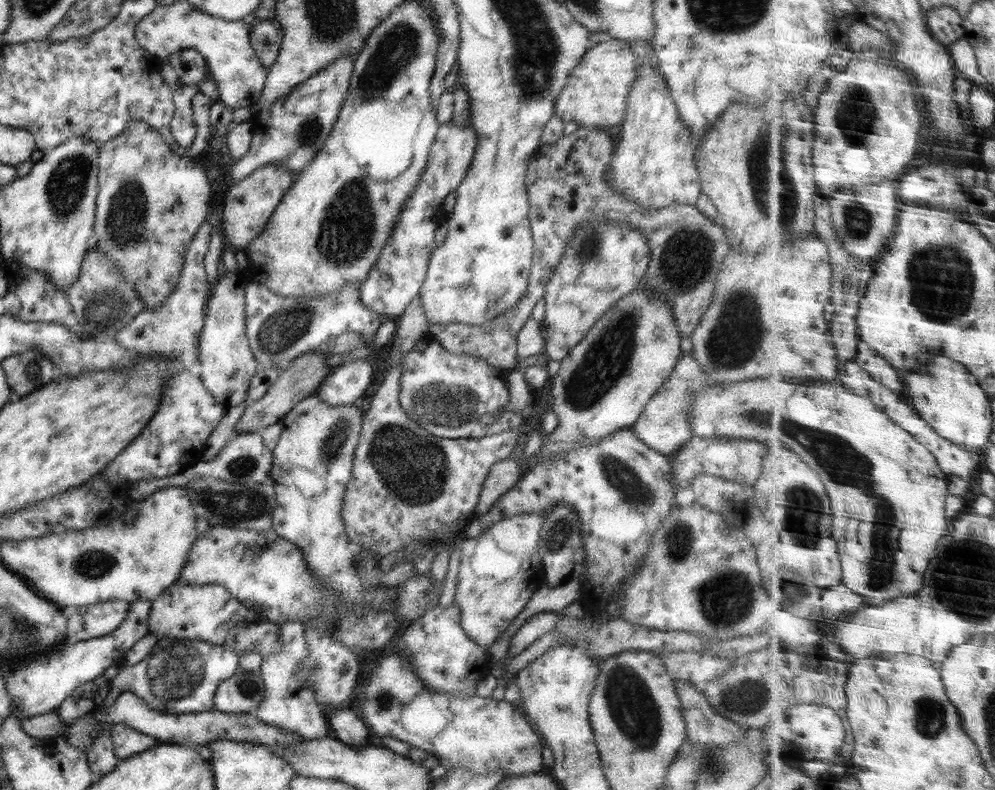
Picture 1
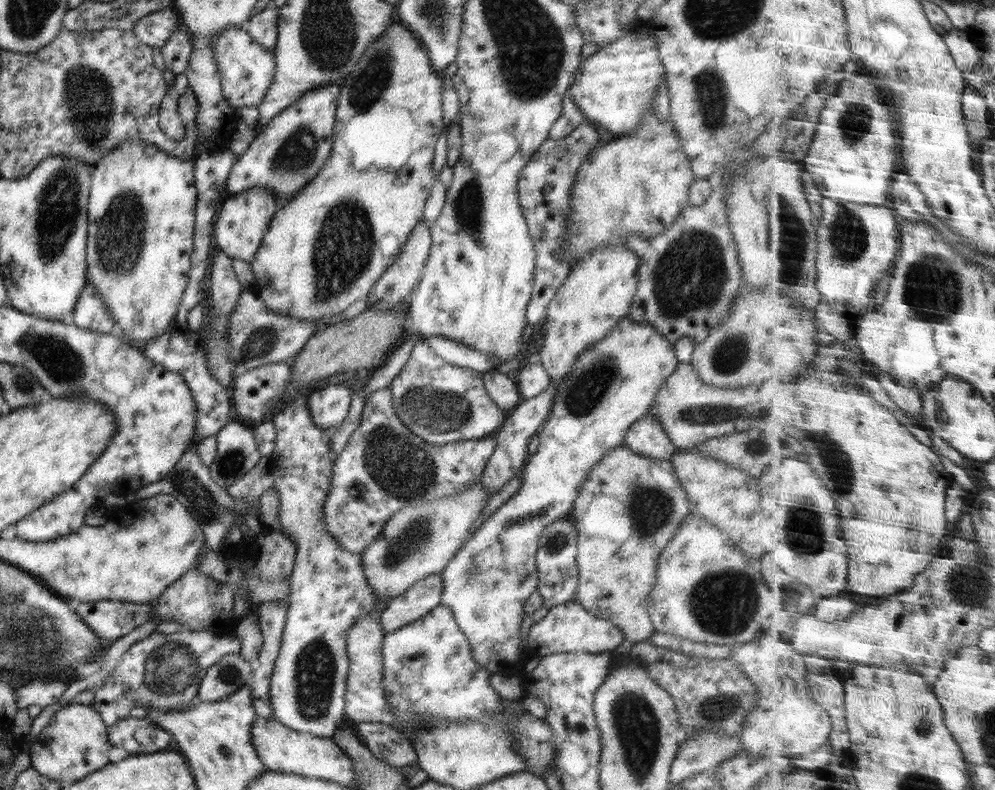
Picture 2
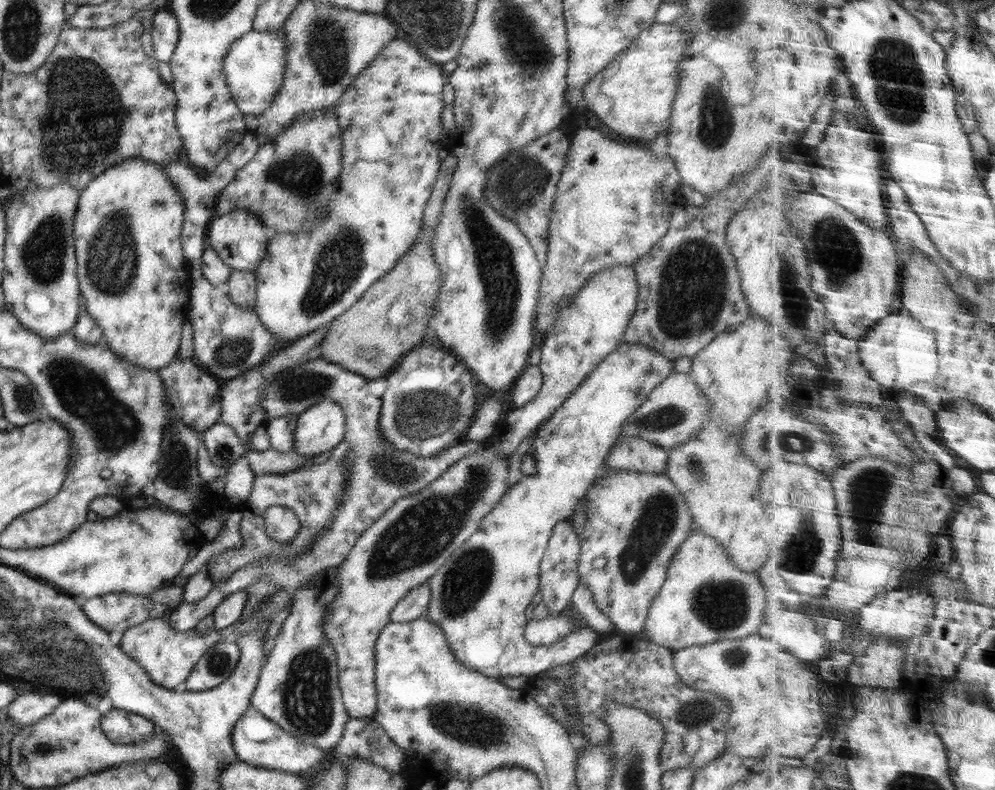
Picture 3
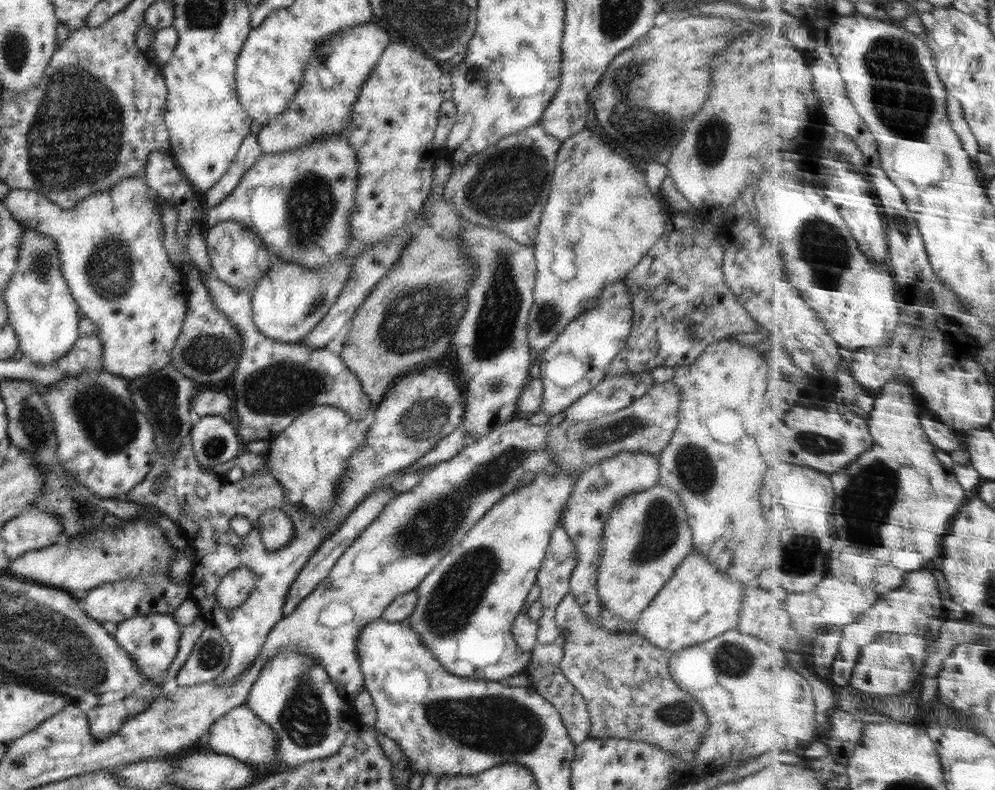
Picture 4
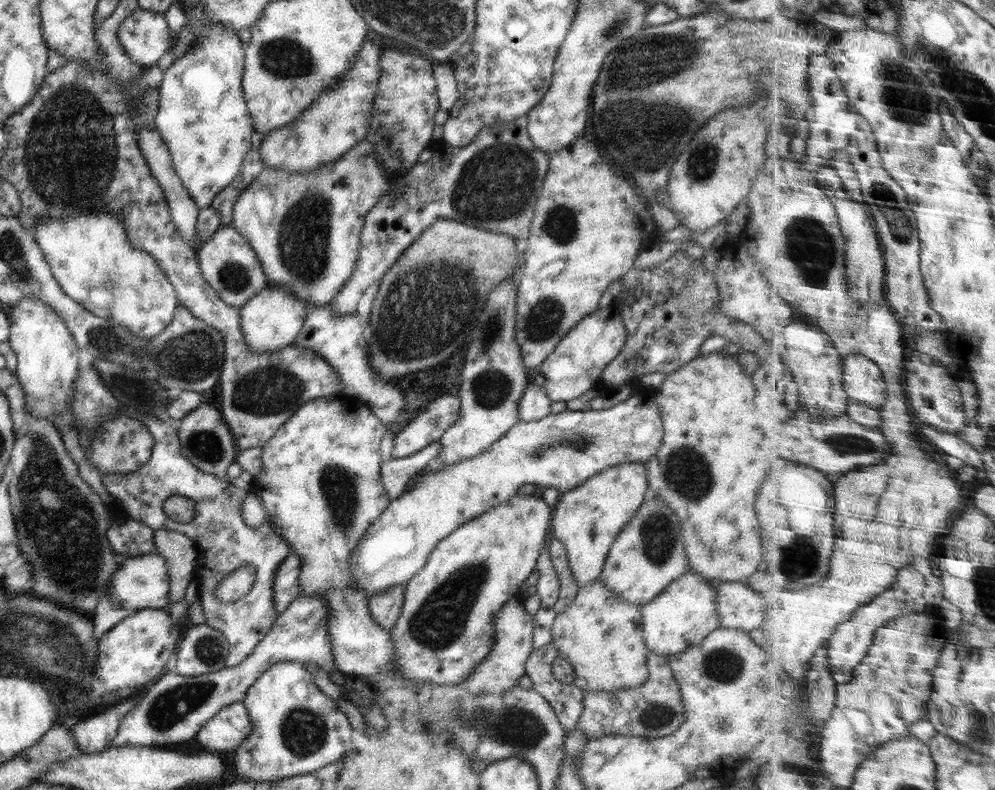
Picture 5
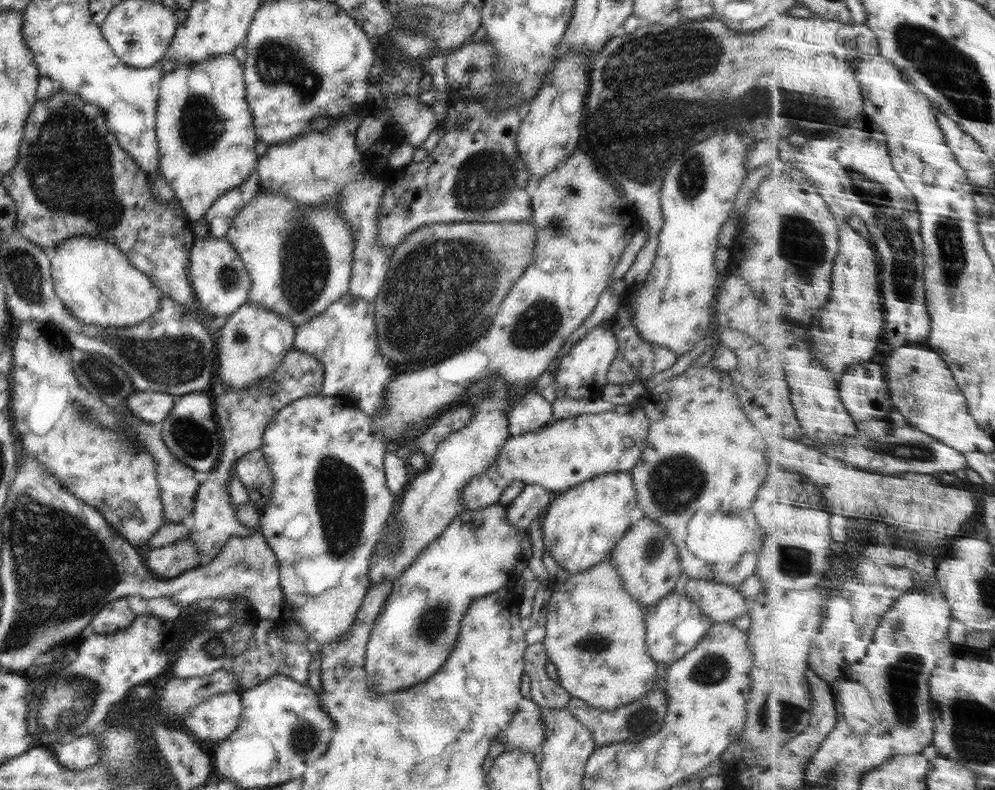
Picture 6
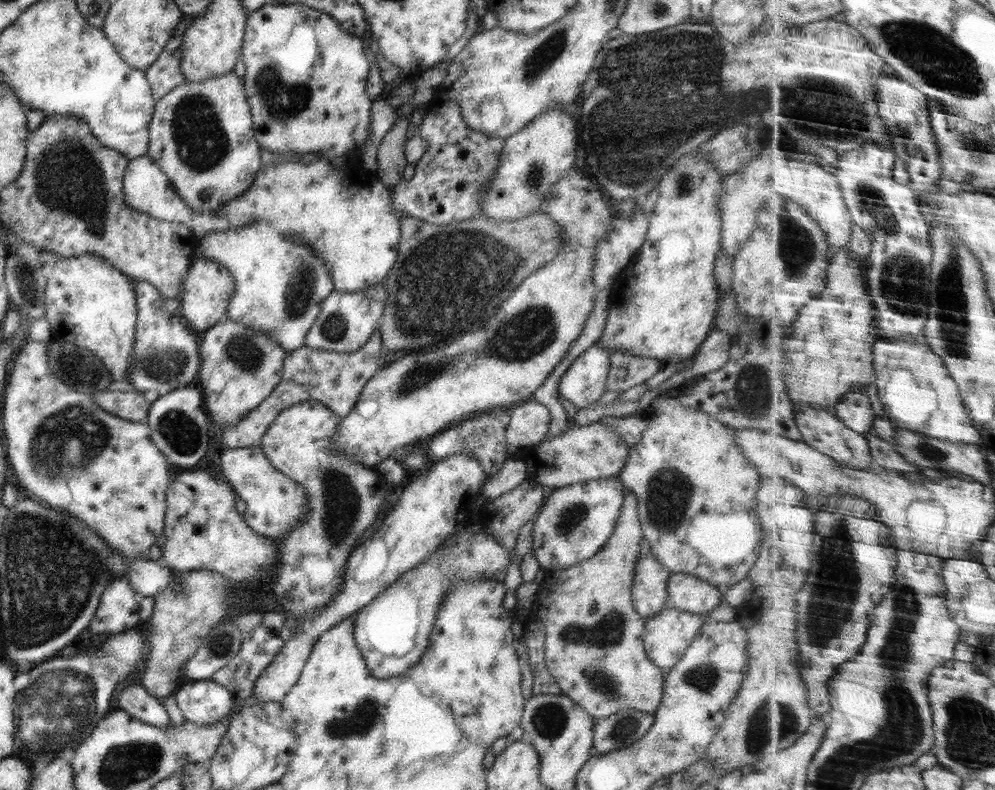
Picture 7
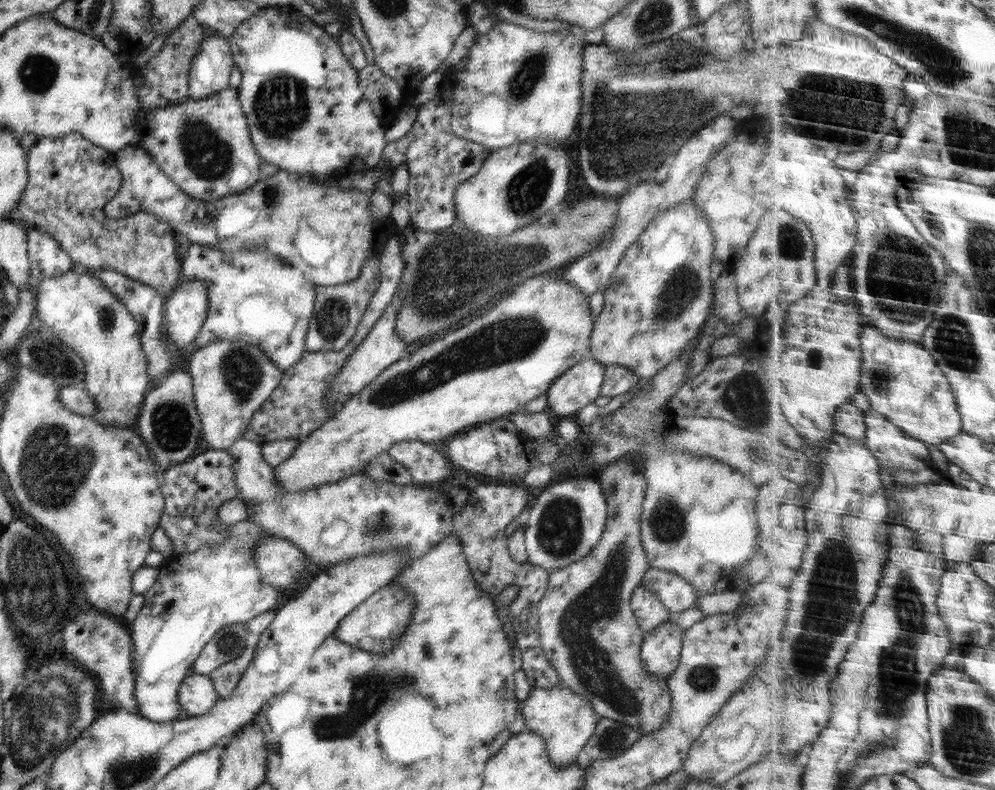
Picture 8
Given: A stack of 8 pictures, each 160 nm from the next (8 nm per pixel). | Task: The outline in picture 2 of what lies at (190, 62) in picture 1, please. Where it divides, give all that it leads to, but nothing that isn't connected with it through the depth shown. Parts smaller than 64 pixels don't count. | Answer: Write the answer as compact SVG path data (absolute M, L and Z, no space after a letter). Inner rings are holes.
M176 31L161 46L161 55L165 62L165 68L178 77L184 77L188 68L188 59L192 52L190 34L186 31Z

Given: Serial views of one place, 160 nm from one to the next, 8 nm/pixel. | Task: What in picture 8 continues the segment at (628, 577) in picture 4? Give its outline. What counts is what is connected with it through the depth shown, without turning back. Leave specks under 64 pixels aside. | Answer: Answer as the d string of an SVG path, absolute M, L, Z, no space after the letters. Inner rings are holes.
M641 585L634 589L630 606L643 633L655 630L672 616L669 610L656 598L654 592Z

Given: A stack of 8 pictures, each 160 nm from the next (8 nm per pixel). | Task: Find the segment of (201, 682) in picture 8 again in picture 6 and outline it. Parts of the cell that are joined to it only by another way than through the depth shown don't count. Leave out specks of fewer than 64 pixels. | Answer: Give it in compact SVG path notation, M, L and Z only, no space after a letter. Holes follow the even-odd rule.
M236 691L223 692L191 708L181 724L191 730L197 740L220 742L238 728L241 712L241 695Z

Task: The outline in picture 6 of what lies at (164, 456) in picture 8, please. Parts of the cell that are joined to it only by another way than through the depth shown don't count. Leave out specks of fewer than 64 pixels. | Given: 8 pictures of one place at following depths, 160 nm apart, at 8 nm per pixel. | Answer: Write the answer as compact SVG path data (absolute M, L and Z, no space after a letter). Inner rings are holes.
M203 392L177 396L172 410L162 422L162 441L168 447L168 451L184 465L198 471L200 475L214 470L223 450L213 405L214 400Z

